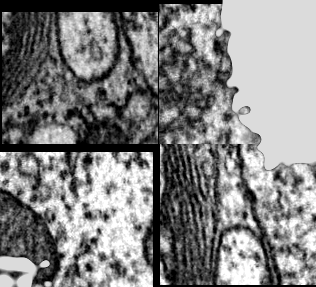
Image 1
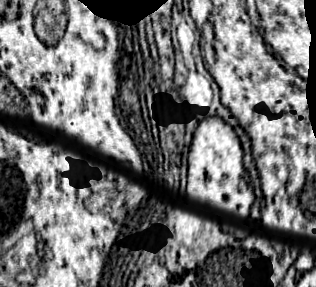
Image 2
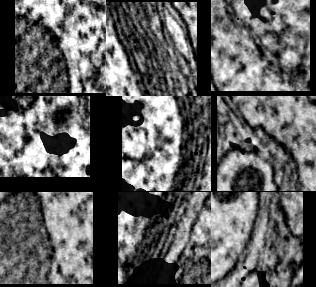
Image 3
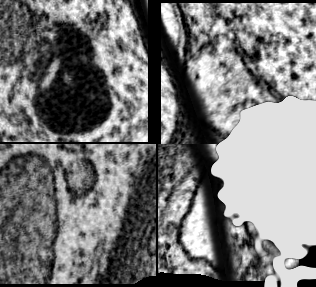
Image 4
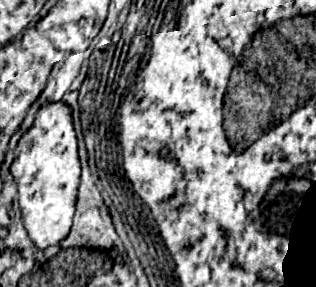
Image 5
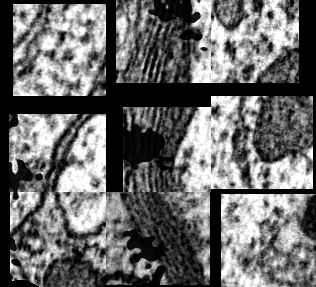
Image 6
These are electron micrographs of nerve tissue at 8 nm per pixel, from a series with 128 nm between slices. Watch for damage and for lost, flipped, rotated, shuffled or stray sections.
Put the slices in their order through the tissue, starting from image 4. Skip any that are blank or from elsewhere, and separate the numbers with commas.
4, 3, 5, 2, 6, 1

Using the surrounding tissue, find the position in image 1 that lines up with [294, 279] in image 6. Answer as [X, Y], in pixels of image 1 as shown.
[190, 115]

